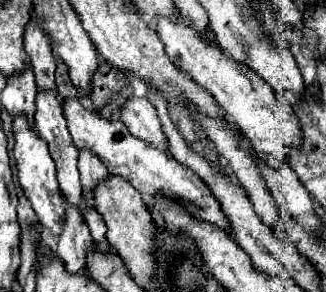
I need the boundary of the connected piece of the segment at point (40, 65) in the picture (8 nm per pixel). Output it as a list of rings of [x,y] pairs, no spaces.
[[[37,17],[25,29],[25,51],[29,55],[29,65],[33,69],[37,89],[53,91],[55,89],[55,57],[49,49],[49,37],[41,33],[41,25],[37,25]]]

